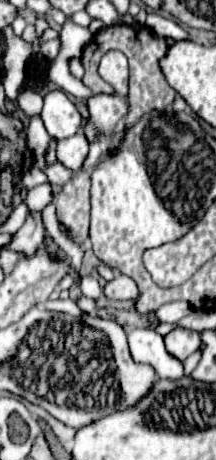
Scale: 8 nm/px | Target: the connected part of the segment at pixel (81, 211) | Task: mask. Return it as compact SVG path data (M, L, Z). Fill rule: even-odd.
M82 170L56 196L58 222L68 230L74 244L84 244L90 236L90 172Z

